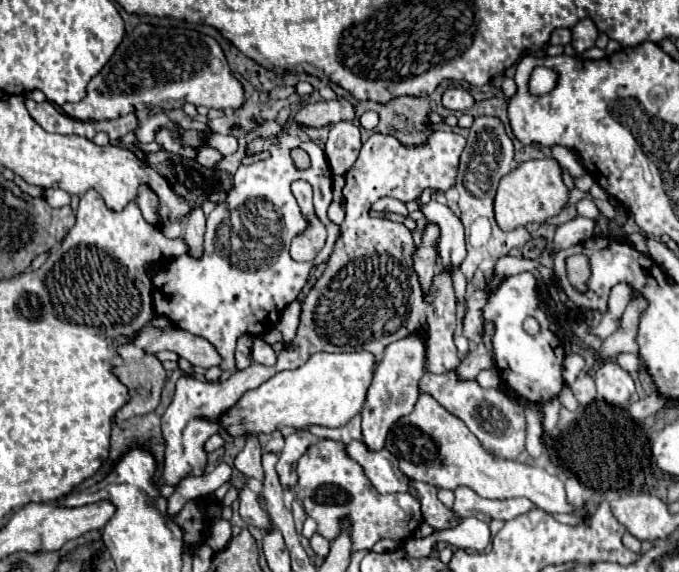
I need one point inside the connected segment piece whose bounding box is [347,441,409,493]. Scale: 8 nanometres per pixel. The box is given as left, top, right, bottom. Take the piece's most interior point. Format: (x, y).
(381, 468)

